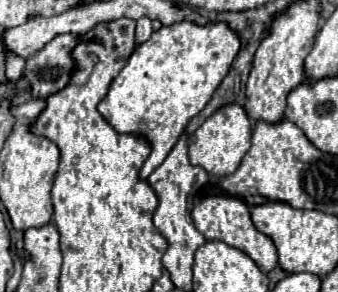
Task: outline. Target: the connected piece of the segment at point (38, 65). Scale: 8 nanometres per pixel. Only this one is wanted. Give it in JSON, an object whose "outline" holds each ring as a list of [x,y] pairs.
{"outline":[[[60,35],[52,39],[36,57],[26,61],[24,79],[32,87],[32,97],[50,97],[62,91],[76,71],[72,49],[82,41],[80,35]]]}

